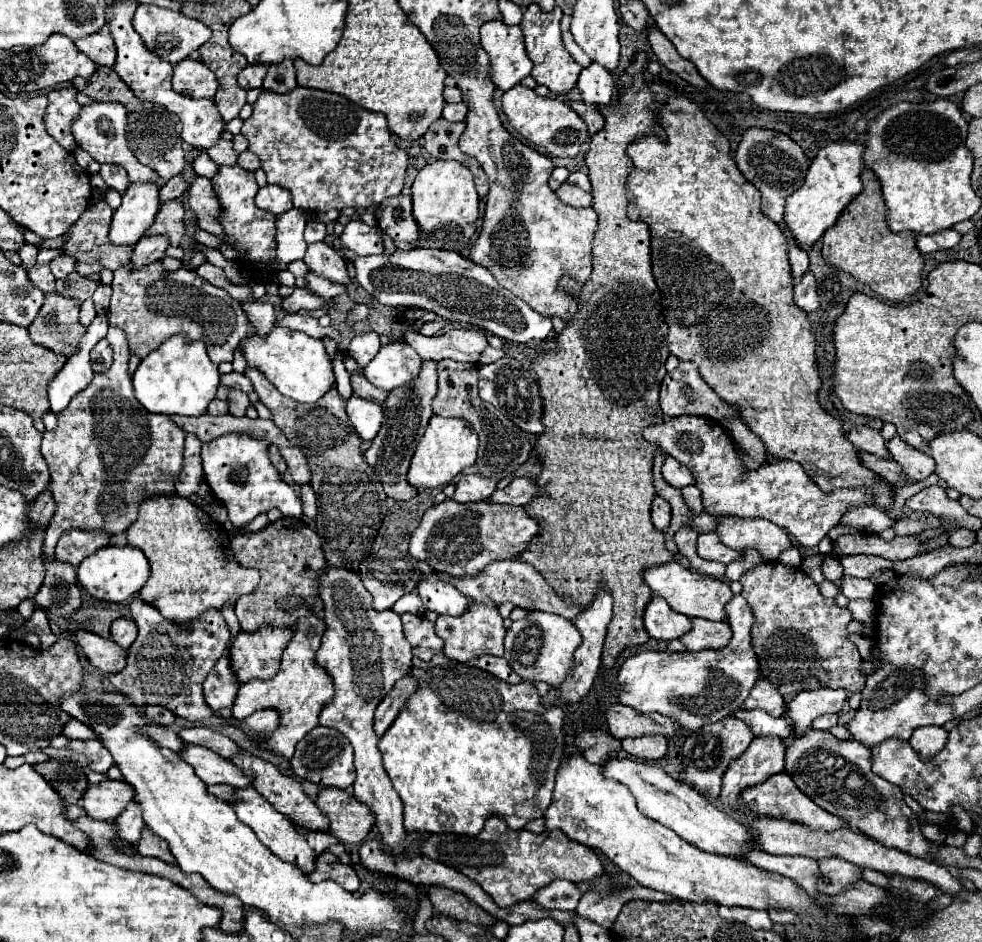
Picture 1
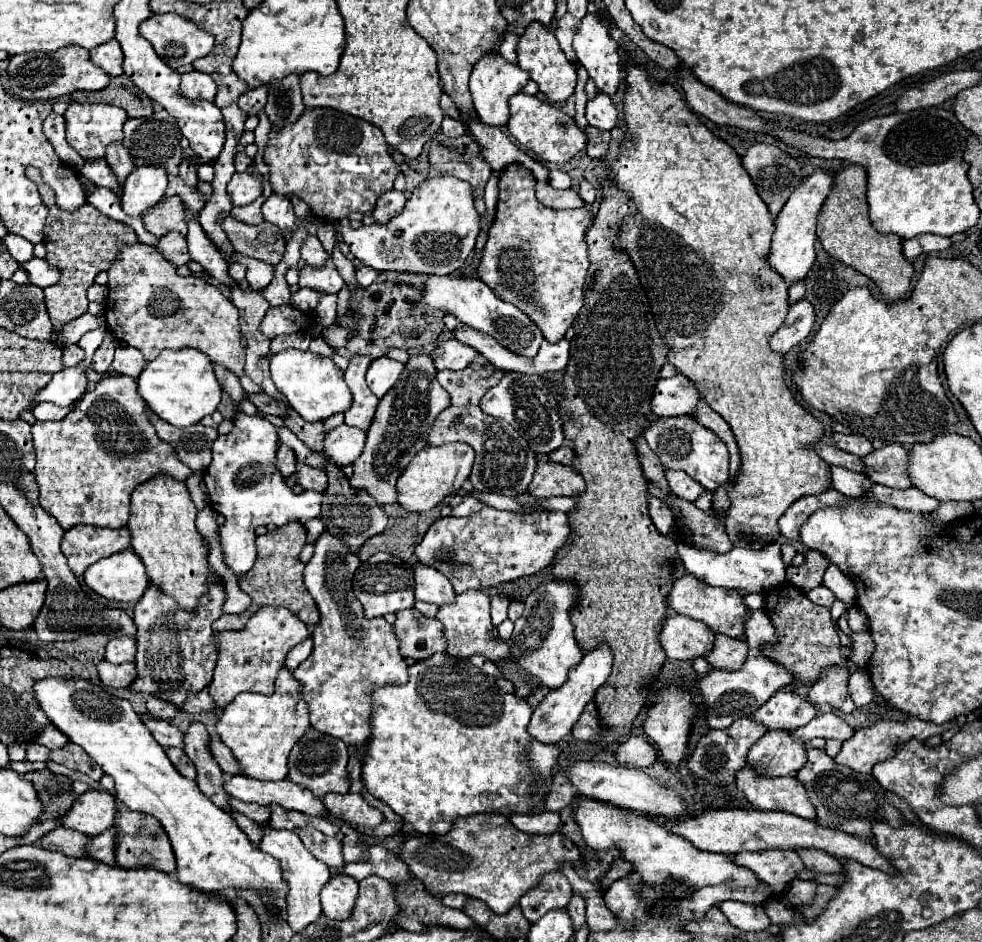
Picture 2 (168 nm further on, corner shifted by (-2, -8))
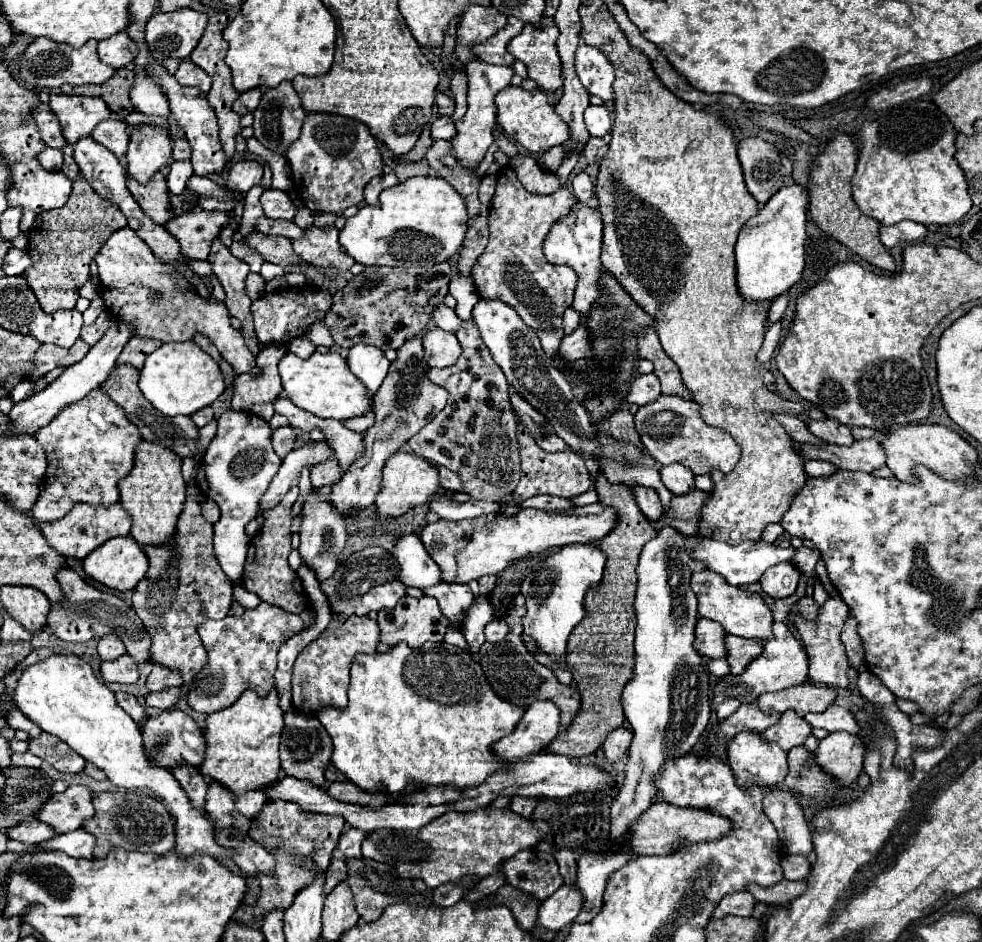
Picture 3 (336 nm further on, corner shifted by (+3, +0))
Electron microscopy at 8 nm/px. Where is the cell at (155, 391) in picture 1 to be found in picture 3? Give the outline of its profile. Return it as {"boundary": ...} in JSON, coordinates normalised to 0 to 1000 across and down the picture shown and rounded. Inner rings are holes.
{"boundary":[[[171,363],[157,372],[143,393],[143,414],[147,423],[169,442],[193,442],[214,431],[228,416],[228,399],[222,386],[198,363]]]}

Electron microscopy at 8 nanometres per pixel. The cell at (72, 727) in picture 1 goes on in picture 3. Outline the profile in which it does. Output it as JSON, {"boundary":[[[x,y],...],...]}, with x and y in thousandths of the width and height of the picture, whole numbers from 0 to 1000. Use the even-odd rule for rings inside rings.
{"boundary":[[[12,754],[12,756],[8,758],[8,771],[14,773],[14,775],[24,775],[24,777],[29,777],[31,783],[37,783],[37,781],[43,779],[43,775],[41,775],[35,766],[31,766],[31,762],[26,762],[20,754]]]}

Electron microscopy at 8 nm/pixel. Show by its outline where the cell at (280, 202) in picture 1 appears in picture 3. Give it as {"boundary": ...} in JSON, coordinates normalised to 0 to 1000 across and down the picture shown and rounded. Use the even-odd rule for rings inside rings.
{"boundary":[[[271,202],[265,210],[267,214],[267,221],[269,221],[269,227],[273,231],[287,231],[287,234],[299,234],[299,227],[301,227],[301,221],[297,217],[297,212],[293,210],[291,204],[287,202]]]}

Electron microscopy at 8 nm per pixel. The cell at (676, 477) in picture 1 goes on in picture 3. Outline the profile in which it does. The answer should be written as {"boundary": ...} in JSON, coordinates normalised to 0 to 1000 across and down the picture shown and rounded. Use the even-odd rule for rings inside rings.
{"boundary":[[[695,493],[674,495],[672,505],[684,524],[692,527],[692,524],[699,524],[707,518],[707,503],[703,503],[703,499],[699,499],[699,495],[695,495]]]}

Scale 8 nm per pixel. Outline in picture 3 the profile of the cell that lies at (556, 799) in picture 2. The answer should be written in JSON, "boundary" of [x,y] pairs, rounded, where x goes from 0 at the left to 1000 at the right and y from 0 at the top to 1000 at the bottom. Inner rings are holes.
{"boundary":[[[521,845],[521,851],[519,851],[519,860],[523,860],[525,864],[532,864],[534,868],[540,868],[546,854],[548,854],[550,847],[536,847],[536,845]]]}

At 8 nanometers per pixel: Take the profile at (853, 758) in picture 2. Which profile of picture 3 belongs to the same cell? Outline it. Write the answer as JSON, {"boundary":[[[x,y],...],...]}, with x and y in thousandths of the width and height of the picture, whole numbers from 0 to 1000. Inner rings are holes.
{"boundary":[[[847,777],[829,798],[829,809],[833,809],[841,820],[849,822],[857,832],[868,832],[880,813],[882,792],[880,788],[864,777]]]}

